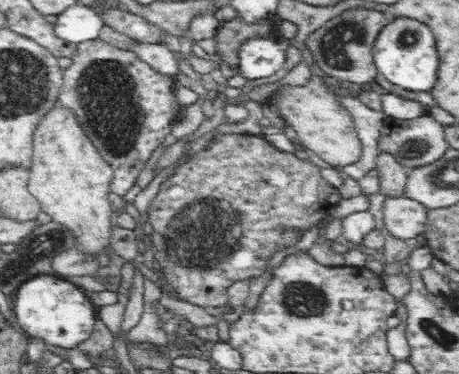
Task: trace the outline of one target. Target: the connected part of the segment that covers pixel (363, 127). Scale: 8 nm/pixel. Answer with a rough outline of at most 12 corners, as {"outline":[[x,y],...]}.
{"outline":[[339,95],[353,116],[362,144],[360,160],[344,166],[360,181],[377,167],[378,139],[388,116],[360,99]]}

